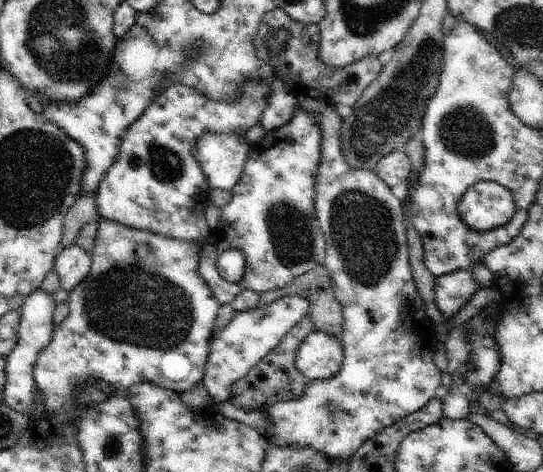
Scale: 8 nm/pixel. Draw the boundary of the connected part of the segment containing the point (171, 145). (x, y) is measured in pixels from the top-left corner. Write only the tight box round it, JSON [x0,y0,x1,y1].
[95,80,271,247]

